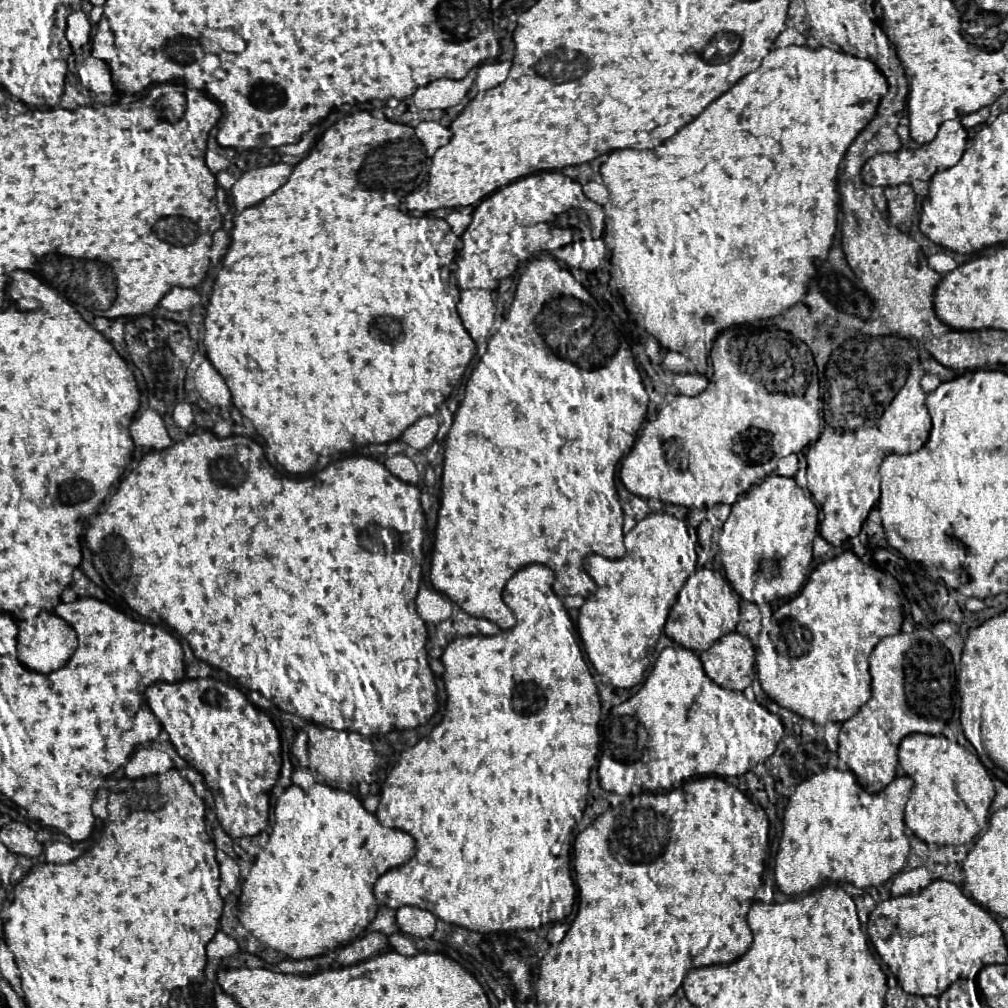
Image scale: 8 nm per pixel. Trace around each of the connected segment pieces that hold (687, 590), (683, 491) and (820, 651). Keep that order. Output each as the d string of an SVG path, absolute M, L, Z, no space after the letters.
M697 569L689 575L685 585L679 591L677 603L671 607L669 619L665 623L665 635L675 643L691 649L695 653L705 651L719 637L735 631L740 620L740 609L733 595L731 585L719 571L713 569Z
M743 325L743 327L733 327L733 329L725 329L723 333L719 333L719 337L715 339L715 345L711 349L711 363L713 363L713 377L707 385L707 389L703 389L703 393L695 395L695 397L685 397L685 395L675 395L673 401L665 403L657 417L645 425L645 429L641 431L637 443L633 445L633 449L623 457L621 467L619 467L619 479L623 481L623 485L635 493L637 497L643 499L659 499L663 503L673 503L673 505L681 505L681 507L713 507L719 503L735 503L739 499L739 495L743 495L755 481L771 475L777 469L777 461L785 455L791 453L799 453L805 445L809 445L813 439L817 439L819 431L821 431L821 419L819 419L819 387L817 387L817 367L813 363L813 359L809 357L809 349L805 343L791 343L787 341L787 333L777 329L777 327L761 327L761 325Z
M851 551L823 561L805 581L801 593L783 603L771 615L769 627L761 631L757 643L757 679L763 691L781 707L817 723L843 723L853 717L871 697L869 655L879 639L901 631L903 622L899 599L893 589L881 583L881 573L861 563Z

